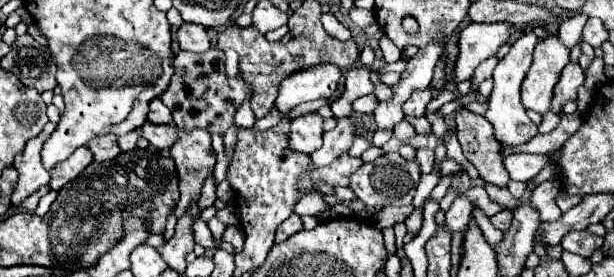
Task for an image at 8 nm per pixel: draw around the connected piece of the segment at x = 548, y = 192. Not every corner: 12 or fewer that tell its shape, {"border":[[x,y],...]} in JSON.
{"border":[[555,180],[539,184],[531,204],[539,208],[543,222],[561,216],[555,206],[559,184]]}

